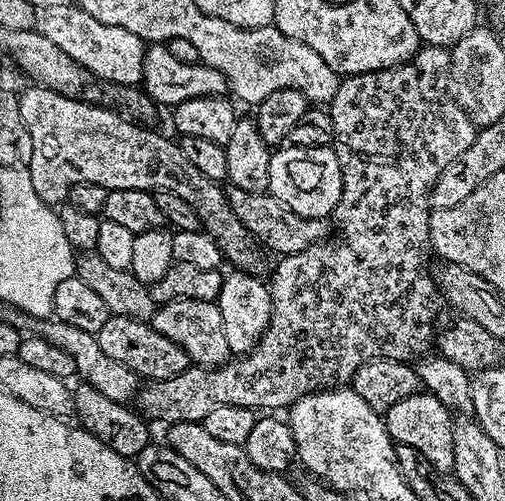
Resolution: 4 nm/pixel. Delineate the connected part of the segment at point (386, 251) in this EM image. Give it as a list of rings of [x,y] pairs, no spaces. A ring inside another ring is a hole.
[[[422,46],[406,64],[400,64],[394,68],[384,68],[374,72],[364,72],[354,76],[346,76],[337,85],[335,98],[330,100],[327,111],[331,114],[331,122],[335,122],[335,138],[332,142],[332,150],[339,158],[339,170],[343,178],[343,190],[339,194],[337,208],[333,211],[332,219],[335,221],[335,228],[341,231],[341,237],[330,238],[322,243],[311,246],[299,254],[282,256],[276,262],[277,269],[273,272],[273,280],[269,284],[271,294],[271,318],[263,338],[250,352],[243,356],[230,359],[224,364],[216,366],[191,366],[183,370],[183,374],[175,374],[175,378],[163,378],[162,380],[151,380],[140,385],[135,397],[135,408],[146,421],[162,420],[165,426],[178,424],[179,422],[200,422],[207,418],[208,412],[219,406],[247,406],[254,410],[277,410],[273,408],[288,409],[300,396],[308,392],[320,392],[326,388],[339,388],[348,385],[359,366],[363,366],[372,360],[404,360],[406,362],[416,361],[424,357],[434,347],[435,327],[433,328],[433,295],[438,295],[439,289],[434,277],[425,273],[425,248],[430,247],[429,242],[429,214],[431,205],[429,202],[429,191],[433,183],[475,142],[479,131],[478,125],[471,122],[471,118],[457,104],[457,98],[451,91],[449,71],[451,70],[451,58],[449,48],[435,48]]]

